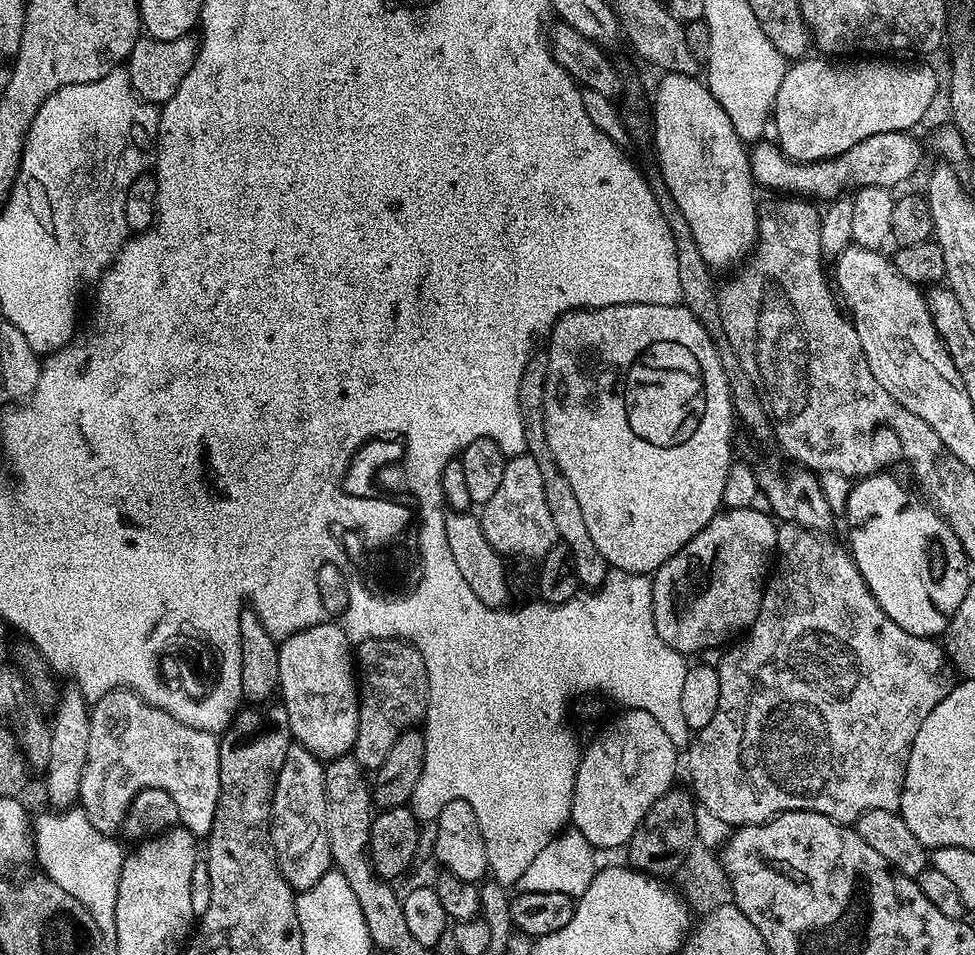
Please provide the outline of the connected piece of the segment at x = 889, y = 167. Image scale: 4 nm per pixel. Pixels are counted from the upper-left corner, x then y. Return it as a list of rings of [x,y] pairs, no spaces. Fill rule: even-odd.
[[[908,132],[874,134],[850,146],[850,150],[835,156],[833,160],[819,160],[814,164],[799,164],[796,160],[789,160],[775,143],[764,143],[757,143],[750,152],[753,181],[761,189],[777,188],[780,191],[777,193],[780,194],[799,194],[804,198],[824,200],[823,202],[843,197],[844,188],[859,190],[878,186],[889,190],[895,189],[895,184],[906,183],[920,164],[920,144]]]

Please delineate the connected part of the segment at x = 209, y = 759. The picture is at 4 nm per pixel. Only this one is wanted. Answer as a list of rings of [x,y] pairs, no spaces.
[[[114,688],[107,692],[101,700],[95,701],[91,705],[88,721],[90,722],[90,740],[86,746],[86,762],[82,766],[81,788],[78,799],[79,807],[84,809],[85,814],[90,818],[92,825],[100,832],[109,834],[115,833],[124,823],[124,815],[132,799],[142,790],[147,788],[157,788],[158,790],[166,790],[166,794],[170,794],[170,798],[174,798],[174,802],[178,806],[178,810],[182,814],[183,827],[187,828],[197,838],[207,837],[212,831],[214,822],[216,821],[216,811],[218,810],[218,798],[220,797],[220,763],[218,762],[218,754],[220,753],[220,742],[217,733],[207,732],[204,730],[191,729],[189,725],[183,725],[179,716],[171,716],[166,714],[166,710],[156,709],[150,706],[135,692],[127,688]]]

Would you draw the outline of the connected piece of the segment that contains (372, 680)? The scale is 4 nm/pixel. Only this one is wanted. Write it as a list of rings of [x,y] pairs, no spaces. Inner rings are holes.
[[[364,638],[354,652],[354,667],[358,673],[360,709],[358,734],[352,747],[361,768],[375,770],[386,762],[390,746],[402,733],[415,729],[428,709],[426,663],[422,654],[407,640],[395,638]]]

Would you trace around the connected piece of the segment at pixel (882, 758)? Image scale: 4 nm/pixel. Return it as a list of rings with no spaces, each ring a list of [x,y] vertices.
[[[784,522],[777,527],[774,567],[764,585],[764,597],[760,603],[758,618],[754,618],[742,639],[733,643],[727,649],[729,652],[718,663],[718,710],[714,710],[714,718],[710,718],[710,723],[695,733],[686,755],[688,776],[692,779],[690,788],[699,807],[703,811],[705,808],[714,819],[721,820],[724,824],[767,824],[781,812],[817,812],[830,818],[835,824],[852,826],[863,812],[897,811],[900,806],[900,792],[904,788],[908,748],[914,742],[914,734],[918,734],[918,726],[926,722],[926,714],[930,714],[930,710],[934,710],[934,706],[938,706],[938,702],[942,702],[942,698],[946,698],[948,691],[954,687],[954,669],[947,651],[941,645],[939,648],[935,639],[915,636],[895,624],[873,598],[858,566],[852,561],[851,551],[843,543],[835,544],[834,541],[827,540],[828,538],[811,528],[803,528],[801,524]]]

